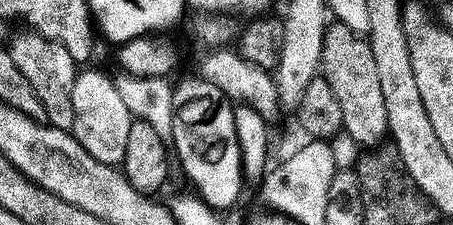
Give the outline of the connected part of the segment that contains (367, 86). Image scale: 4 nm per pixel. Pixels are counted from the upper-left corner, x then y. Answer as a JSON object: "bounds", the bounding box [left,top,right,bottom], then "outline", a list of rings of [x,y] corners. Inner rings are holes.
{"bounds":[322,22,389,149],"outline":[[[333,22],[325,33],[322,76],[330,83],[331,89],[342,105],[343,134],[349,135],[361,149],[376,149],[389,138],[386,97],[382,97],[382,77],[378,73],[378,61],[374,61],[374,49],[367,38],[352,32],[346,25]]]}

